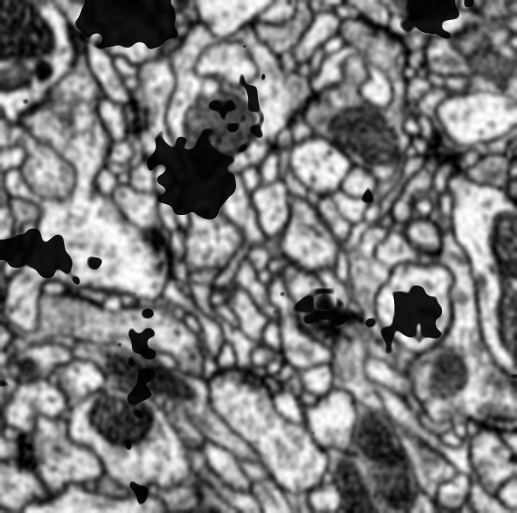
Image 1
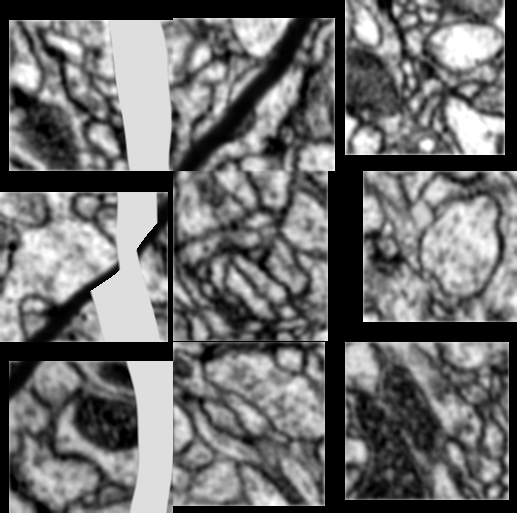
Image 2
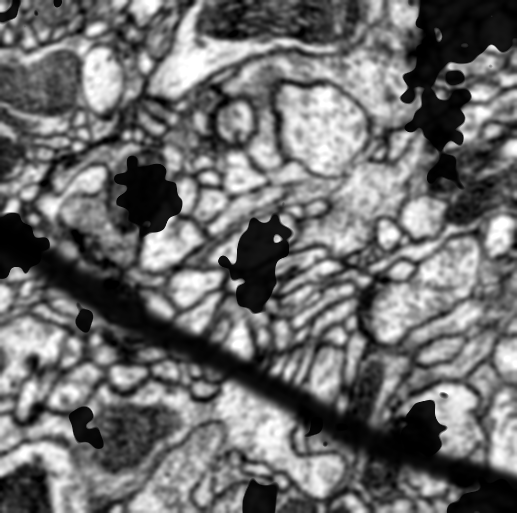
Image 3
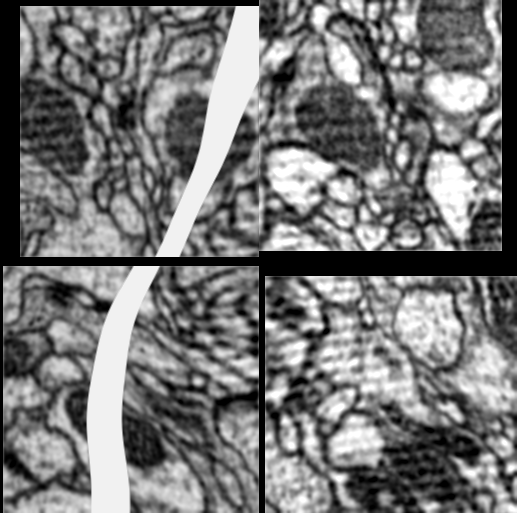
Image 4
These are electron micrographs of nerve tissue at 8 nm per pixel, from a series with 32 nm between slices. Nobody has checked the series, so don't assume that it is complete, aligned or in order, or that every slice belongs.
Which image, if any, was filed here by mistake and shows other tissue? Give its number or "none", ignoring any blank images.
none

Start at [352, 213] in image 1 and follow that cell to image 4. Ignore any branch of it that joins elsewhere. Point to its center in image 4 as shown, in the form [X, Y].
[344, 217]

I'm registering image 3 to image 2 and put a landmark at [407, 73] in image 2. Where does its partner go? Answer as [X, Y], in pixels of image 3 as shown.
[130, 138]

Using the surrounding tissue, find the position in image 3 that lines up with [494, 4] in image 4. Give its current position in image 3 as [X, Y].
[15, 49]

